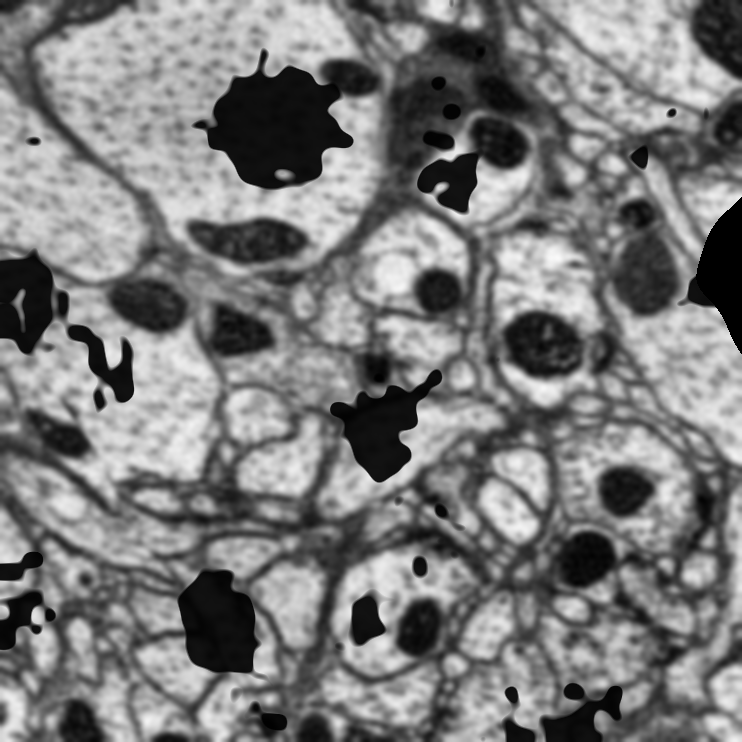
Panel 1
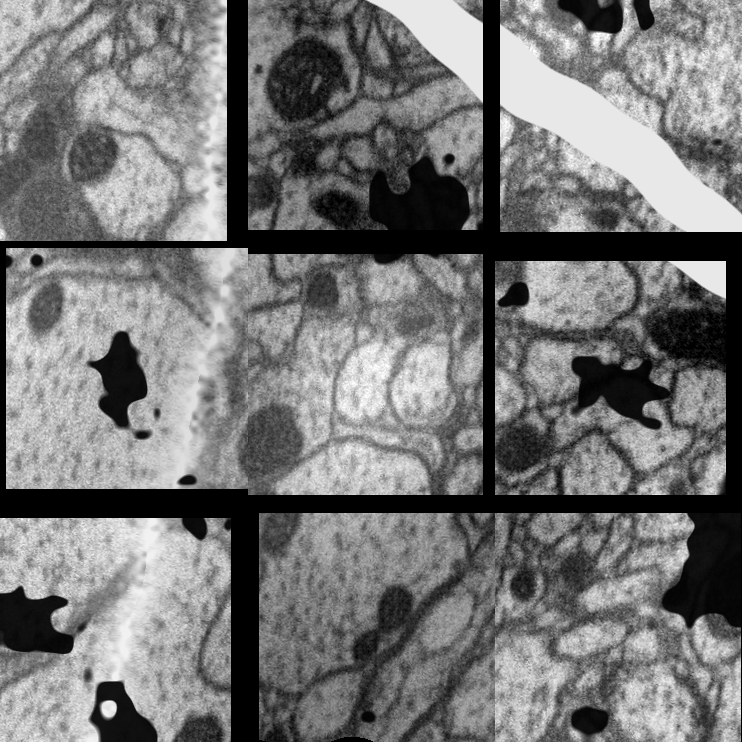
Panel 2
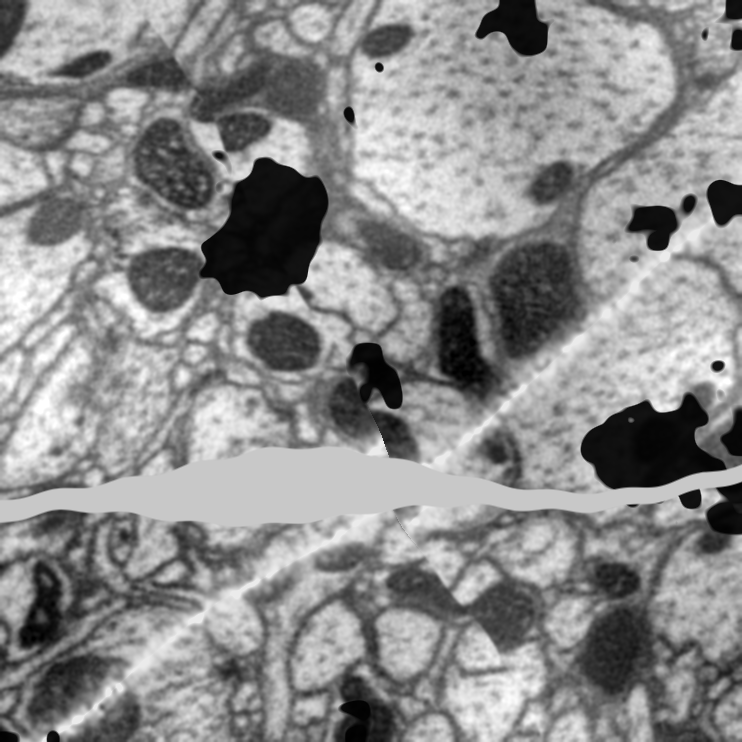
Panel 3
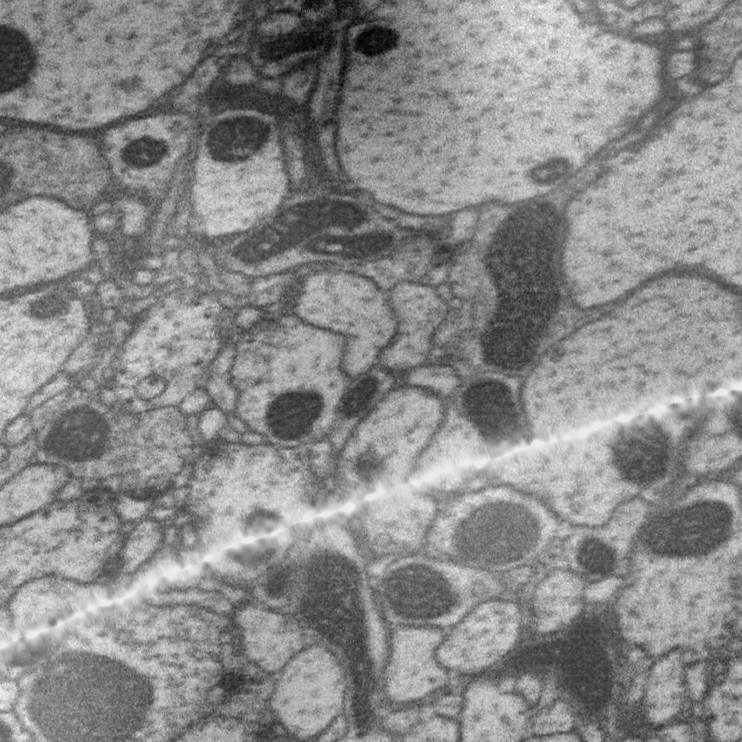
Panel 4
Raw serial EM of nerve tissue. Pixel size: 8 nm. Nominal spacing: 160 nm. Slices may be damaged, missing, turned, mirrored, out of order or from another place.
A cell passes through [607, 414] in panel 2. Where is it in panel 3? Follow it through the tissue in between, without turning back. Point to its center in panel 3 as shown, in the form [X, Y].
[486, 707]

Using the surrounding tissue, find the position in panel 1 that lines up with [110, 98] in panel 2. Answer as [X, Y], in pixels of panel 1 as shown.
[559, 168]

